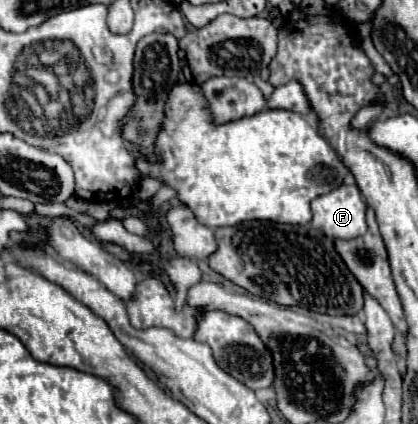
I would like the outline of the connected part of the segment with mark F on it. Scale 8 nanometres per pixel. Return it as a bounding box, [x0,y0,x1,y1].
[311,185,367,239]

